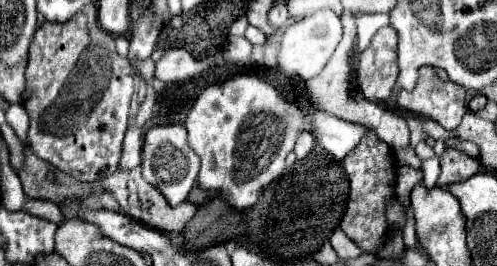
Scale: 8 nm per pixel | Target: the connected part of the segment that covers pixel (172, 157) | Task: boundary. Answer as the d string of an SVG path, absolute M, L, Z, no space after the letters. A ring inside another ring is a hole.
M172 124L172 126L158 126L148 130L144 136L144 160L142 160L142 174L146 182L156 186L166 200L176 206L188 198L188 192L192 190L196 176L198 176L198 156L194 150L190 150L186 128L182 124Z

